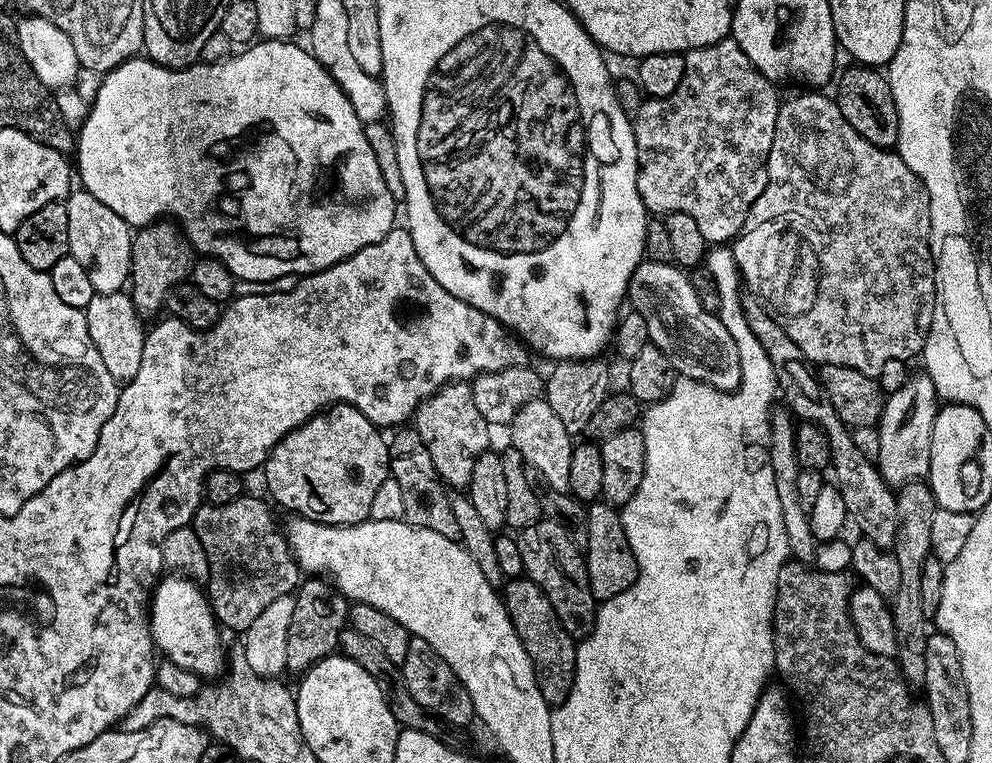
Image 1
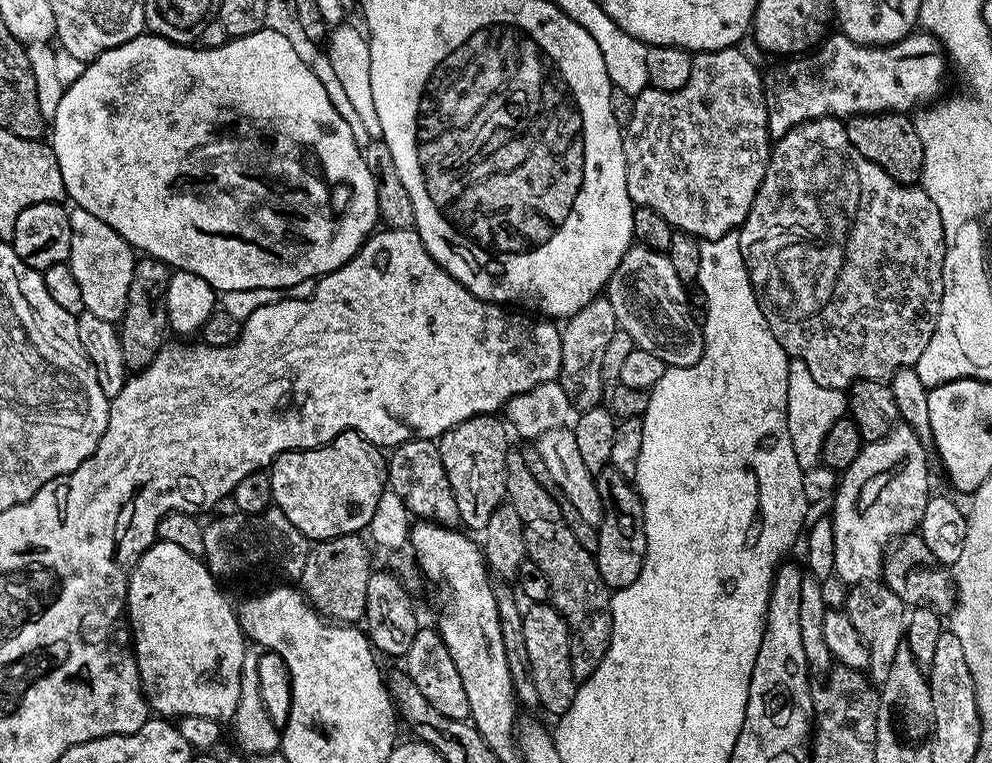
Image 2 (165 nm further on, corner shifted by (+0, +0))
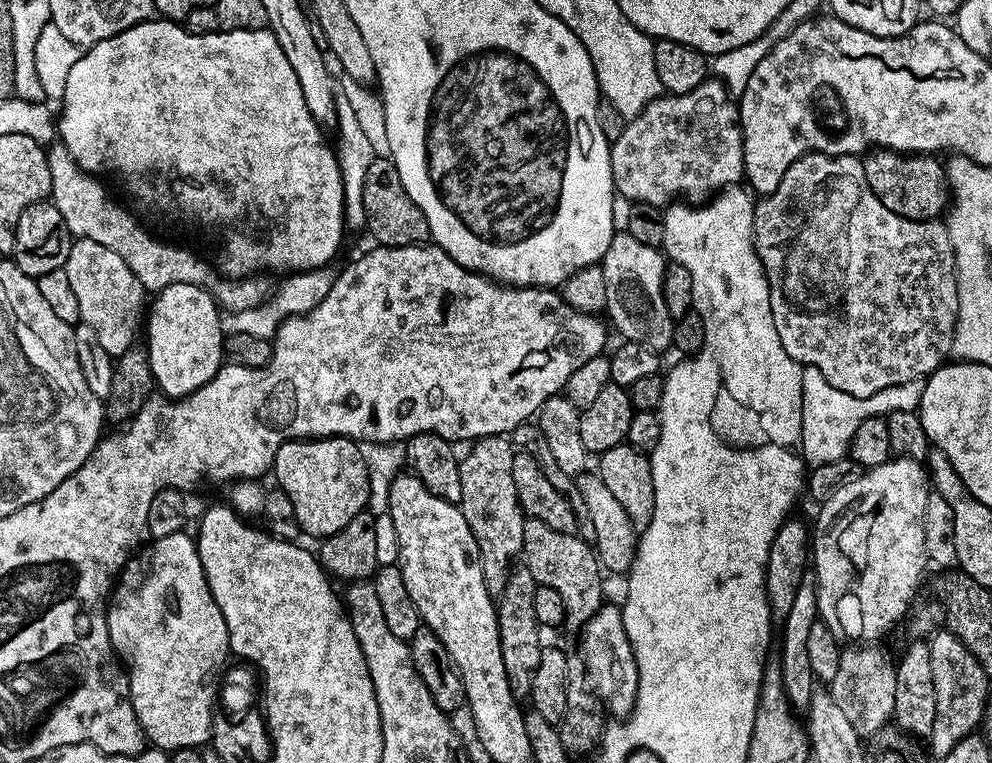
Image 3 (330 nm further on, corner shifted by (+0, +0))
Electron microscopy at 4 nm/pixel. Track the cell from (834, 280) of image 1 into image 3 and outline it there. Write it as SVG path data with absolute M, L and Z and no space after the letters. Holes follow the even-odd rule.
M807 152L805 156L795 160L790 170L782 174L782 182L778 182L778 190L774 190L756 204L752 240L756 243L756 253L768 279L770 310L774 318L774 326L778 330L778 338L782 342L782 350L786 350L786 354L790 354L790 358L794 358L802 366L817 367L826 382L835 389L858 398L866 398L870 394L878 394L902 382L927 378L949 359L952 339L956 333L958 290L956 289L956 255L950 242L947 223L939 219L911 220L894 214L894 210L886 210L886 206L882 206L882 202L874 198L874 190L870 190L866 182L864 165L857 157L827 156L821 152Z

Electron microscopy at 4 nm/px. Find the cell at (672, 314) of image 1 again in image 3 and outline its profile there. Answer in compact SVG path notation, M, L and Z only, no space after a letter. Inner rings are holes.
M620 230L613 235L610 246L602 257L602 267L606 278L604 306L610 324L612 319L611 327L616 327L627 342L638 342L657 354L669 351L672 348L676 321L672 319L670 310L666 310L666 302L662 298L666 260L661 249L645 246L627 230Z

